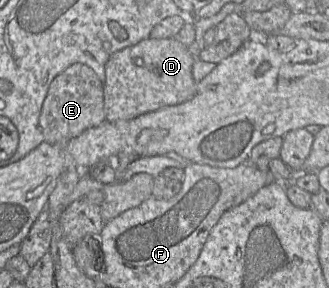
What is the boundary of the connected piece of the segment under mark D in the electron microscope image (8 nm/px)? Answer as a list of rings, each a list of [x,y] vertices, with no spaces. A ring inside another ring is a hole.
[[[149,37],[114,53],[105,65],[103,92],[106,120],[130,120],[192,99],[197,91],[197,82],[192,74],[194,60],[189,48],[175,38]]]

